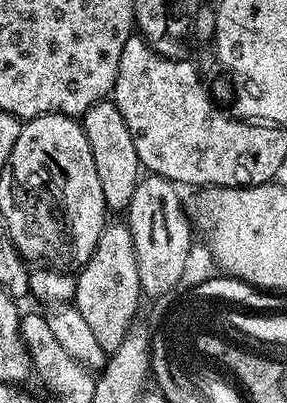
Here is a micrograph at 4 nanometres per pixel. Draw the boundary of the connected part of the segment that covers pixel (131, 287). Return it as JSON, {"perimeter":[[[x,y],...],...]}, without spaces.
{"perimeter":[[[109,222],[98,237],[98,245],[90,261],[86,261],[76,275],[74,306],[78,313],[82,313],[86,326],[94,332],[98,345],[102,345],[106,353],[111,353],[122,345],[122,337],[126,337],[137,320],[140,299],[142,292],[138,281],[138,261],[134,257],[134,237],[127,222]]]}

